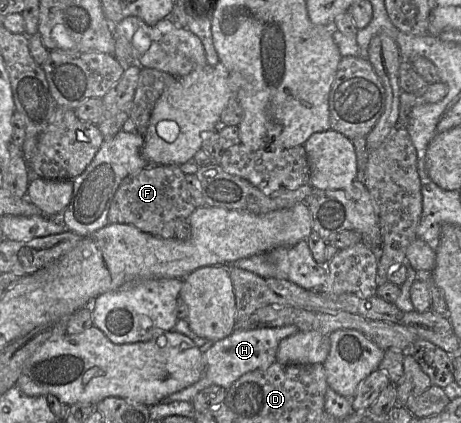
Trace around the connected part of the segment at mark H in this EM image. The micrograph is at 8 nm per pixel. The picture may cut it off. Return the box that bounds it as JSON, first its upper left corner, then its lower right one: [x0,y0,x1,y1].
[165,325,299,402]

